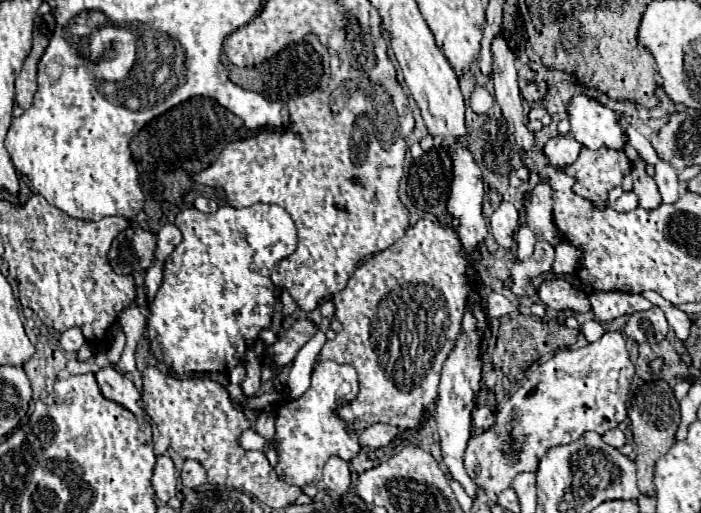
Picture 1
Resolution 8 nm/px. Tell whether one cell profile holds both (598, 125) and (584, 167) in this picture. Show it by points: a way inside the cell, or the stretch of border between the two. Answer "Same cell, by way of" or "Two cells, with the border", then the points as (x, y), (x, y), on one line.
Two cells, with the border (583, 147), (596, 150), (600, 149), (600, 147), (606, 146), (610, 147), (610, 149), (613, 150), (623, 150)

